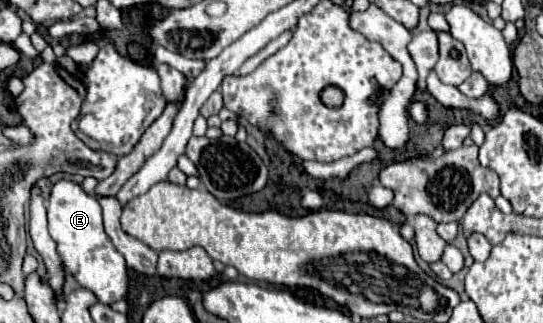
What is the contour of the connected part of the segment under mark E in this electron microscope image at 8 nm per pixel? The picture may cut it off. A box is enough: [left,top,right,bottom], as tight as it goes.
[47,181,129,305]

